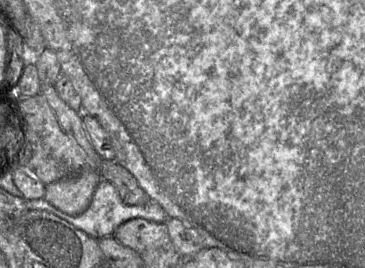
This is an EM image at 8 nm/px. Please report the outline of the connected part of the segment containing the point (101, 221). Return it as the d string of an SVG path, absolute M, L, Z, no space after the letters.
M102 179L99 185L96 187L89 207L80 215L68 215L67 213L64 213L63 211L51 205L44 198L26 200L26 208L28 210L40 209L52 213L53 215L69 222L77 229L85 232L88 236L97 240L112 236L113 232L120 224L130 219L143 218L154 222L165 222L168 218L164 209L155 201L149 201L145 205L126 204L119 196L114 185L104 179Z

